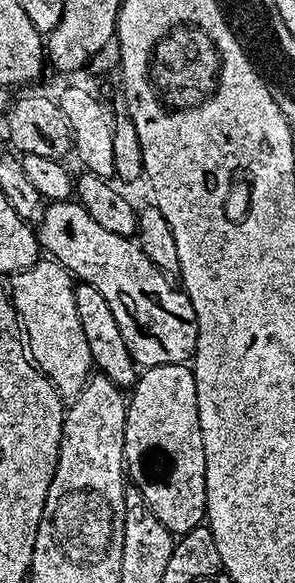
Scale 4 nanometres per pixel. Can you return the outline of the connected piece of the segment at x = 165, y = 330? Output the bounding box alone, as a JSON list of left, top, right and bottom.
[37,199,197,369]

